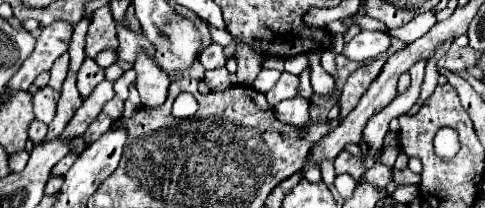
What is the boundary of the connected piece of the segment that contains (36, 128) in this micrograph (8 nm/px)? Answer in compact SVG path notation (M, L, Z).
M33 120L33 122L29 124L27 134L29 134L29 140L31 140L33 144L37 144L37 142L41 142L41 140L45 138L45 134L47 134L47 126L45 126L43 122L39 122L39 120Z

